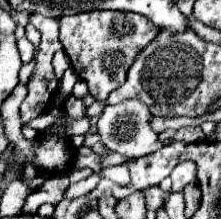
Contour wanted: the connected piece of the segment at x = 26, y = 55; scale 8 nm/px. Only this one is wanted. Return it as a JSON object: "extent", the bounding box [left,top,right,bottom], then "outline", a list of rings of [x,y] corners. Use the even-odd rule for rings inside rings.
{"extent":[17,37,33,64],"outline":[[[25,37],[17,40],[17,47],[23,64],[29,63],[33,58],[33,44]]]}

